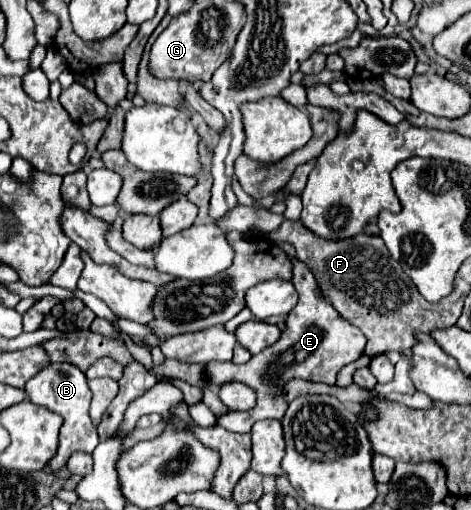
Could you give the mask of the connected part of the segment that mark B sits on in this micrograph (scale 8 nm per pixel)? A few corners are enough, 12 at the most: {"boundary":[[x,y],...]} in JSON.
{"boundary":[[50,363],[24,387],[28,401],[58,415],[60,445],[48,469],[72,453],[92,453],[96,425],[88,415],[86,375]]}

